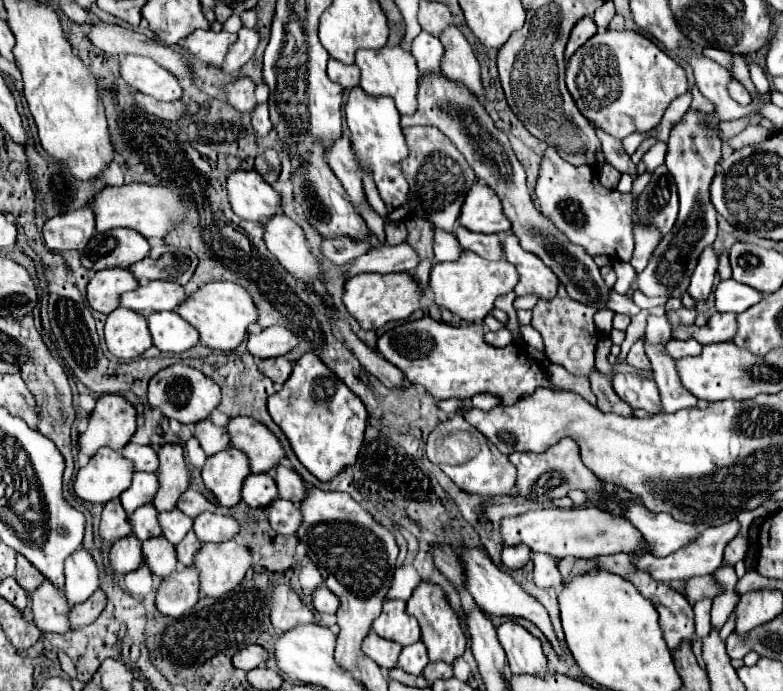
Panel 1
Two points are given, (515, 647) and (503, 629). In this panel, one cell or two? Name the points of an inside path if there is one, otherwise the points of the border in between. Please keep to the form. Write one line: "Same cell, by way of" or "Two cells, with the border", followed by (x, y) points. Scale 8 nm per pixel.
Same cell, by way of (516, 639)

